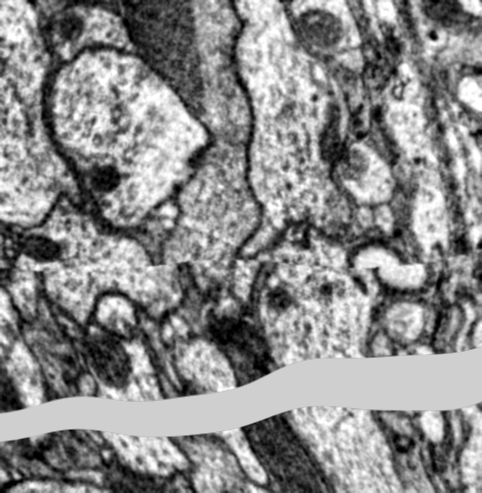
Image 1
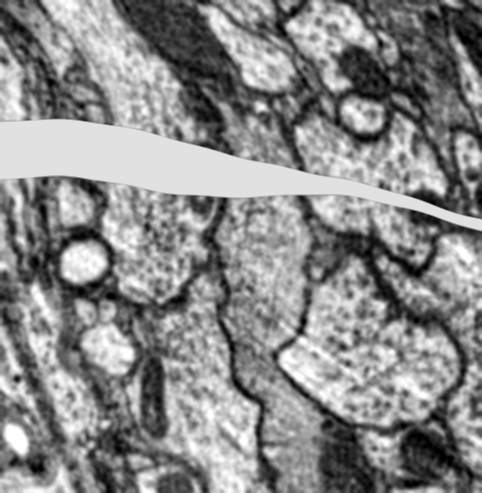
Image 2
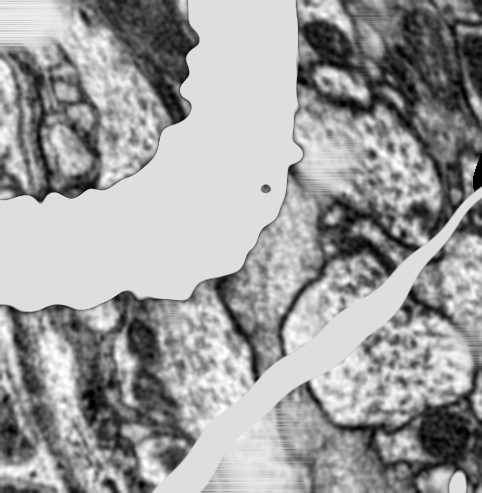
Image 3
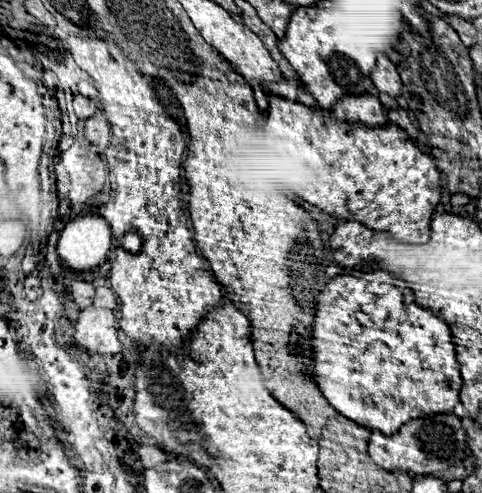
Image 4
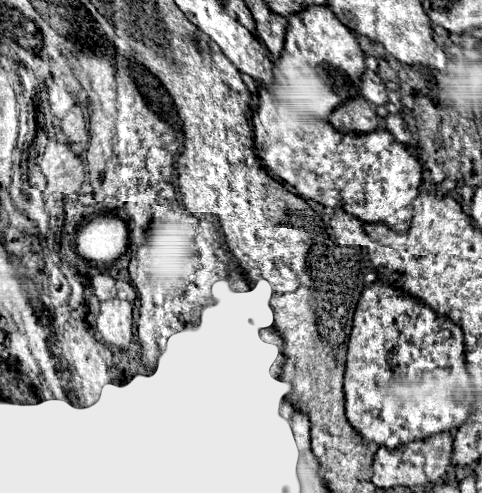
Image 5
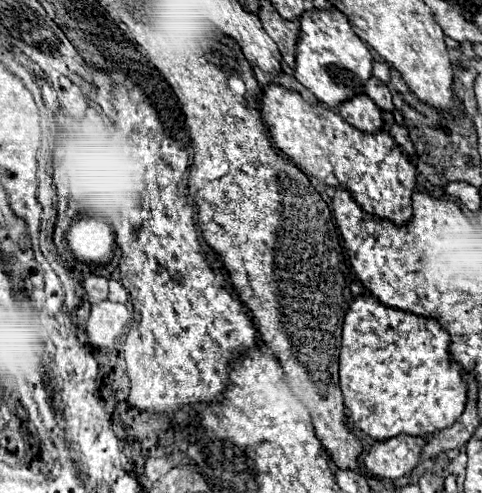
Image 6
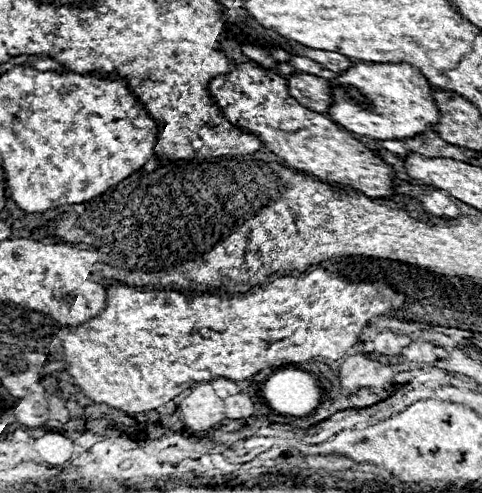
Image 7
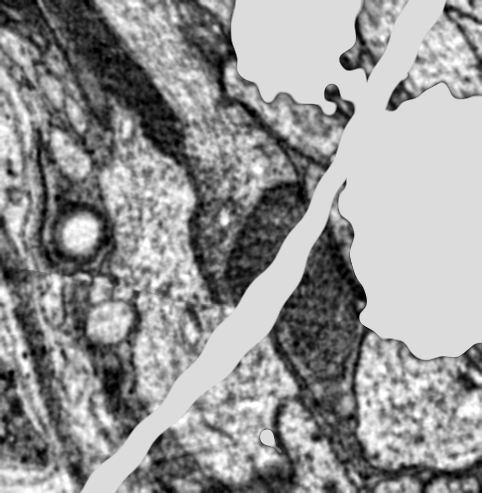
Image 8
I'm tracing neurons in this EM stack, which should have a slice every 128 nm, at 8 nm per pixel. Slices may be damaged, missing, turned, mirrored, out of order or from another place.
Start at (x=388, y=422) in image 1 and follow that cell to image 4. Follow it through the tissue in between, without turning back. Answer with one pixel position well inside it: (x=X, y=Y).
(x=83, y=108)

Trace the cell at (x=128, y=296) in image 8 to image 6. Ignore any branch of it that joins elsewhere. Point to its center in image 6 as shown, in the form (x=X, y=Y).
(x=118, y=293)

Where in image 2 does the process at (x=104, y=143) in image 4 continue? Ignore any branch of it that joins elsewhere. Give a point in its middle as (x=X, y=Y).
(x=95, y=112)

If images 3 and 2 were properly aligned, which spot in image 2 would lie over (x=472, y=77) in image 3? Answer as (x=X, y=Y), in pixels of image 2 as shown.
(x=478, y=77)

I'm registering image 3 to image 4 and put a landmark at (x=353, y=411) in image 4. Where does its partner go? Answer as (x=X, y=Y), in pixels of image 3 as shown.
(x=360, y=426)

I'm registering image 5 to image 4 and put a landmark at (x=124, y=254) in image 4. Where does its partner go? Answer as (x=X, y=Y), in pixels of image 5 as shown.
(x=139, y=249)

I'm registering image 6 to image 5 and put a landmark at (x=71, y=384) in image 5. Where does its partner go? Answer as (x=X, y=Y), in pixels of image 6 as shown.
(x=57, y=390)

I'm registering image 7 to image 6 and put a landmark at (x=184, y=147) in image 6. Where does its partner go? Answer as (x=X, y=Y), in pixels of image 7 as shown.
(x=340, y=265)

